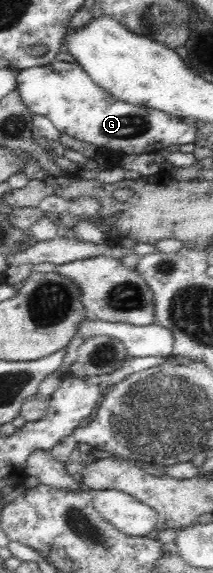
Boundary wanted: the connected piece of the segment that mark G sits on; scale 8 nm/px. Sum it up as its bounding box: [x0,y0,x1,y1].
[16,59,197,155]

